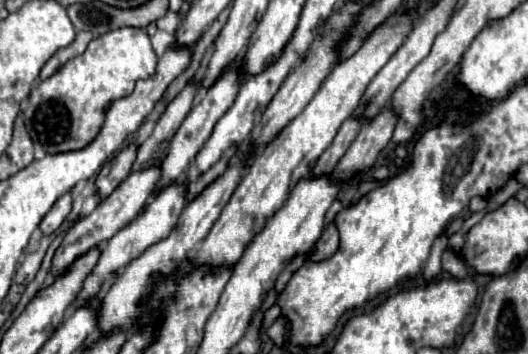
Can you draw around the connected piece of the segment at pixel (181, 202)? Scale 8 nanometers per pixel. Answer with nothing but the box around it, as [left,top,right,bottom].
[74,185,186,307]

